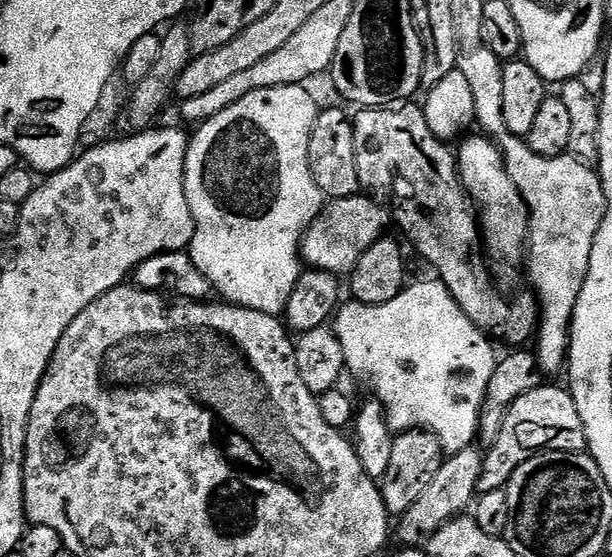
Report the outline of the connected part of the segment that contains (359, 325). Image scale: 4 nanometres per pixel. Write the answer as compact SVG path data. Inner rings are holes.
M437 278L422 280L419 284L407 283L406 289L387 304L349 303L343 303L332 320L340 346L344 346L346 372L370 384L378 395L375 396L377 403L382 405L391 433L408 432L412 428L432 432L446 454L471 447L478 434L481 406L496 365L491 337L466 317Z

